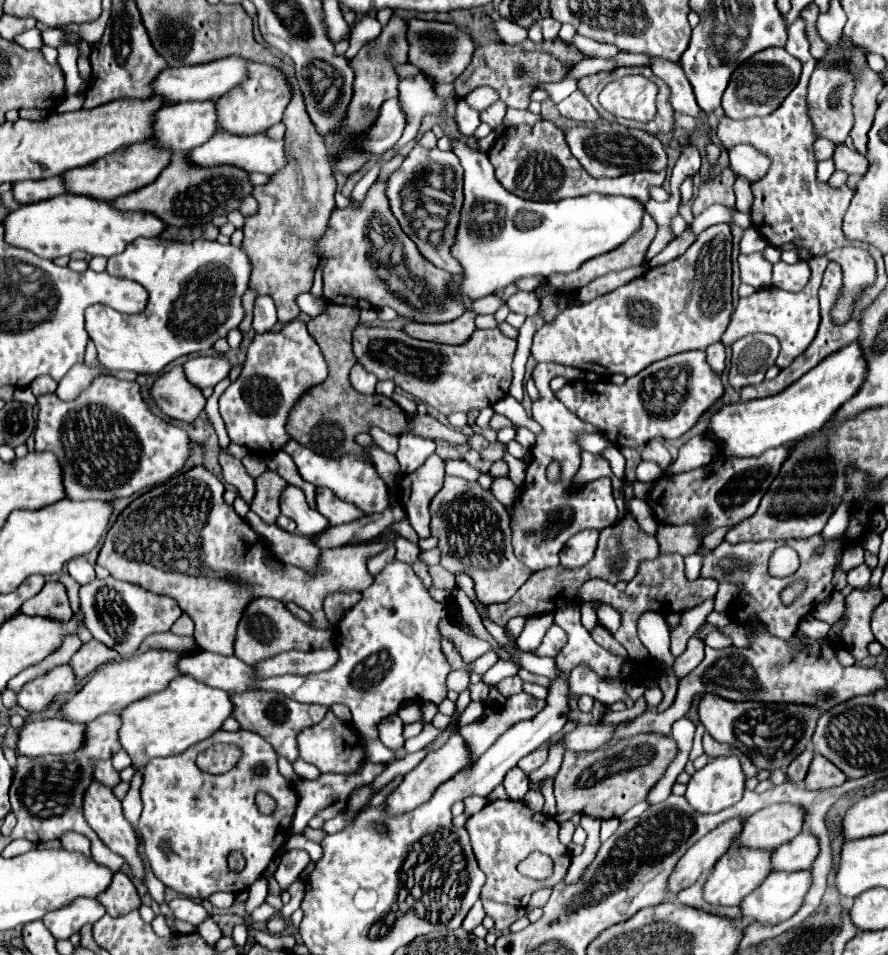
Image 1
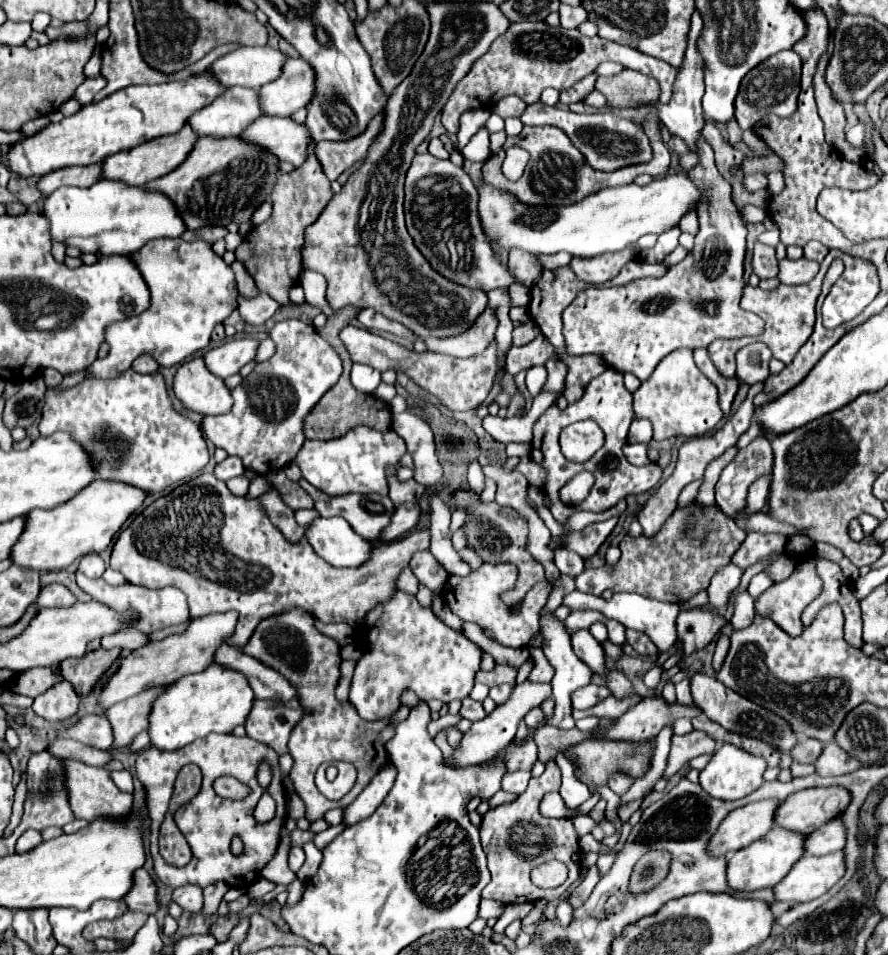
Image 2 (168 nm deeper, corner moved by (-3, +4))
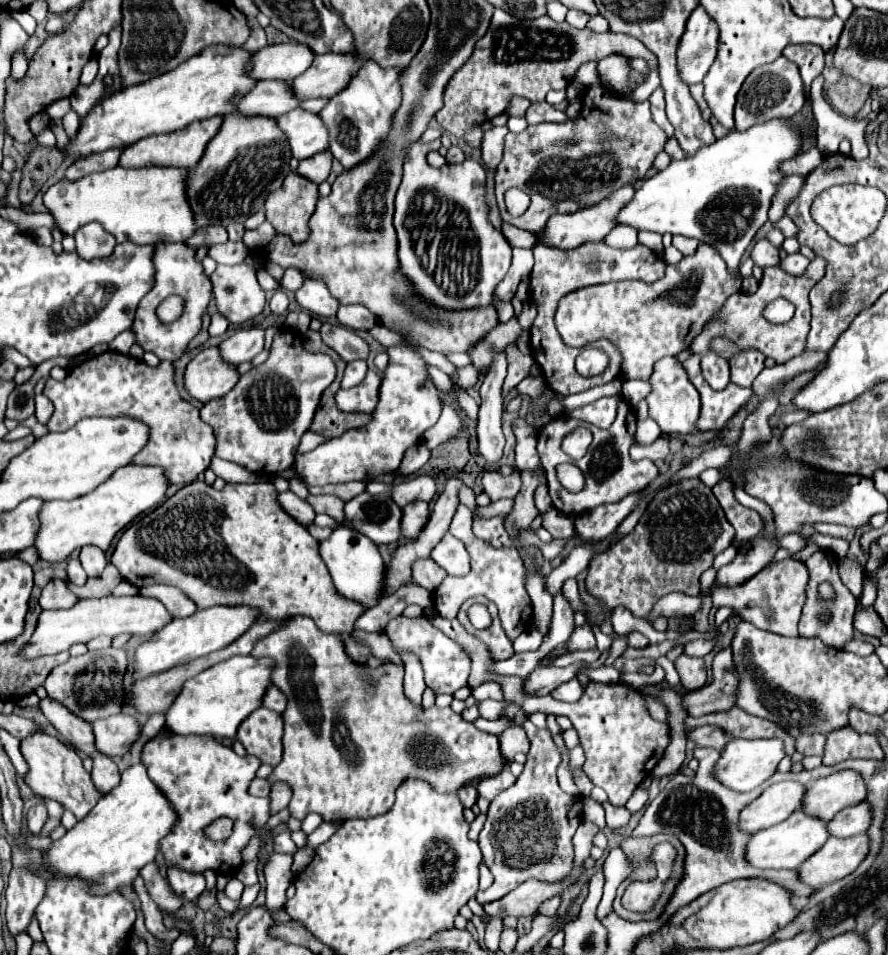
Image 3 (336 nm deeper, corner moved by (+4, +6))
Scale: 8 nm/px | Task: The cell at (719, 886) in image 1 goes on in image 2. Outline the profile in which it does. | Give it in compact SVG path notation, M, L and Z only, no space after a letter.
M782 826L772 828L772 832L768 832L768 836L756 840L756 844L750 844L748 848L738 850L728 860L728 884L740 892L754 892L758 888L778 884L790 872L790 868L802 858L804 842L806 842L806 834L792 832Z

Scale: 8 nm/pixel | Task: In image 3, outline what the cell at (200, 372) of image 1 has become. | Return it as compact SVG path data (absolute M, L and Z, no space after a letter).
M261 328L237 330L217 348L221 350L223 362L229 362L231 366L239 366L241 362L251 362L263 350L263 330Z

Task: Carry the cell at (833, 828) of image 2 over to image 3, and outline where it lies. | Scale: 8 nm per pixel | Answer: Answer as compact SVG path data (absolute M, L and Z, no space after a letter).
M861 802L857 806L849 806L841 812L837 812L835 818L831 818L829 836L849 838L849 836L865 834L865 830L869 828L869 822L871 822L871 812L869 812L867 802Z

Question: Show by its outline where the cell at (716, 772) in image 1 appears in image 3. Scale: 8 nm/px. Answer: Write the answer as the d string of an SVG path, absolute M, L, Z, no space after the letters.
M735 738L721 752L721 758L717 760L717 766L713 768L713 776L723 786L729 786L729 790L751 792L753 788L761 786L769 776L775 774L775 768L777 768L777 764L783 756L785 756L783 754L783 742L777 740L777 738L771 738L771 740L741 740L741 738Z

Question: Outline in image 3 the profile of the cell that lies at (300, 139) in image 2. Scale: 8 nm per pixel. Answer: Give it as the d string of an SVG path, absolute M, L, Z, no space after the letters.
M295 108L289 114L281 114L273 120L283 130L283 134L291 146L293 158L297 158L297 160L311 158L313 154L329 148L327 130L317 114Z

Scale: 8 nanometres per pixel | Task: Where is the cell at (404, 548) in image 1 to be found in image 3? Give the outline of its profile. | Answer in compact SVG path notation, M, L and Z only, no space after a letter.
M419 558L417 562L413 562L413 582L429 592L433 592L445 576L447 572L437 566L431 558Z

